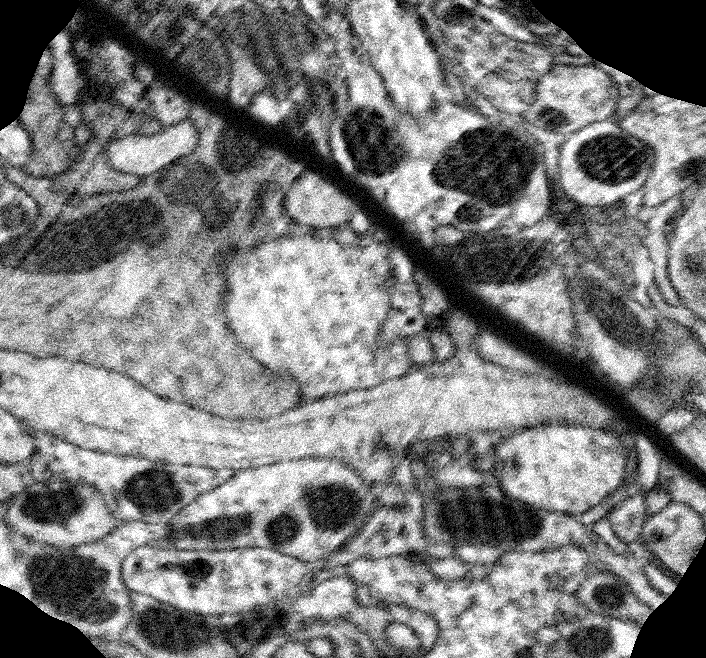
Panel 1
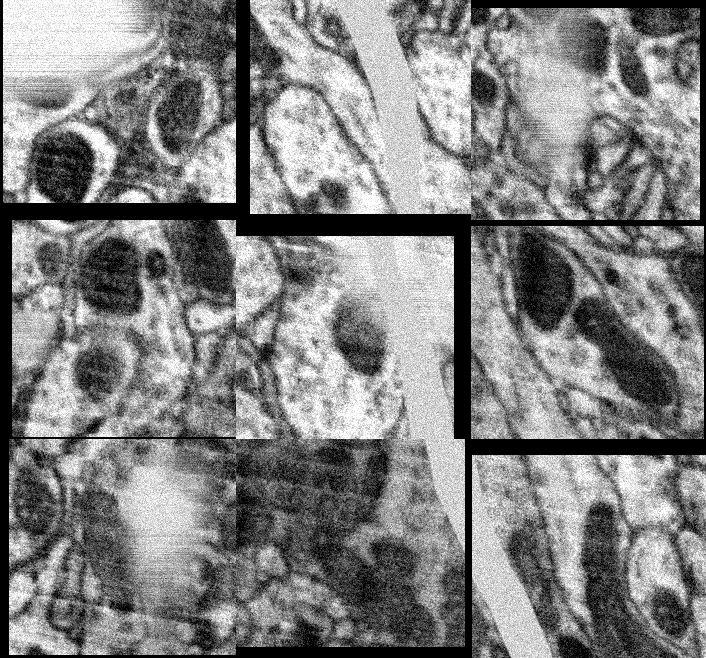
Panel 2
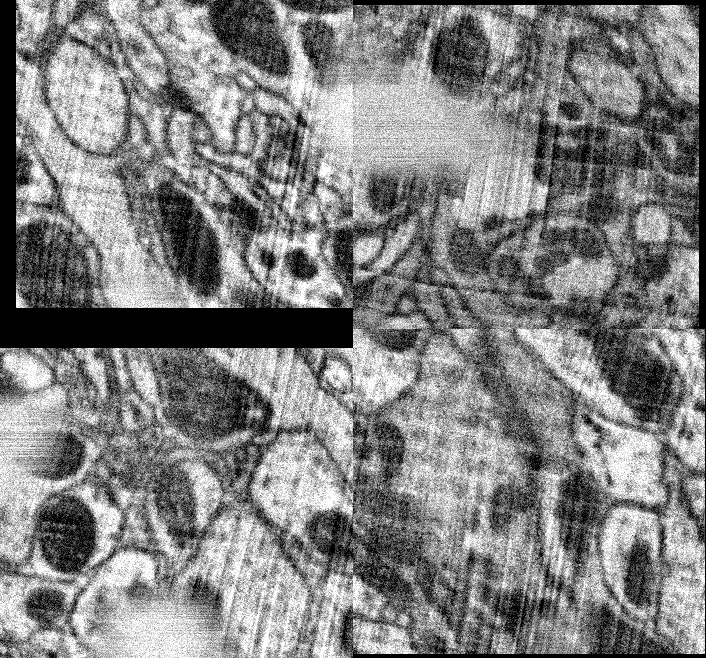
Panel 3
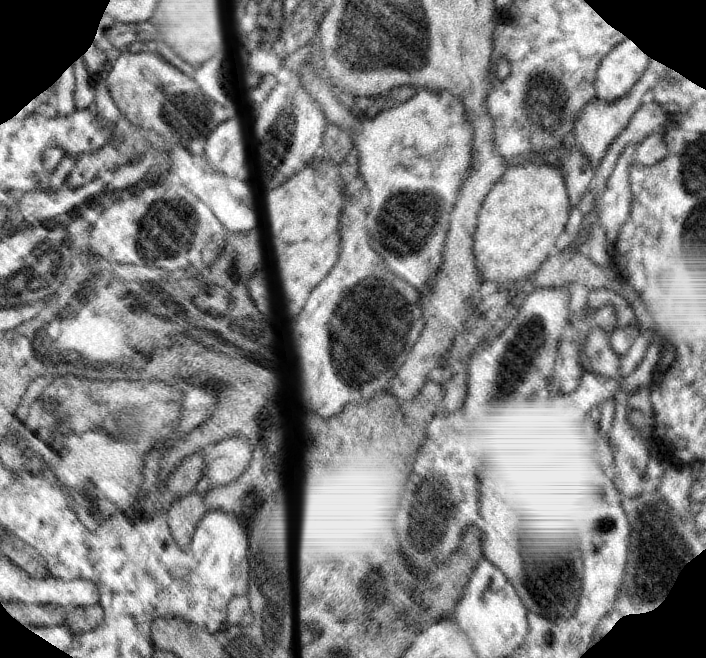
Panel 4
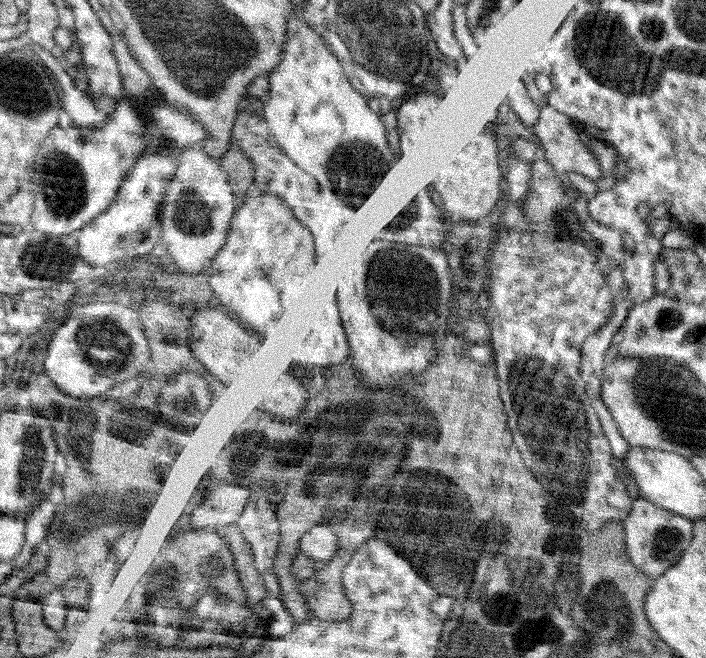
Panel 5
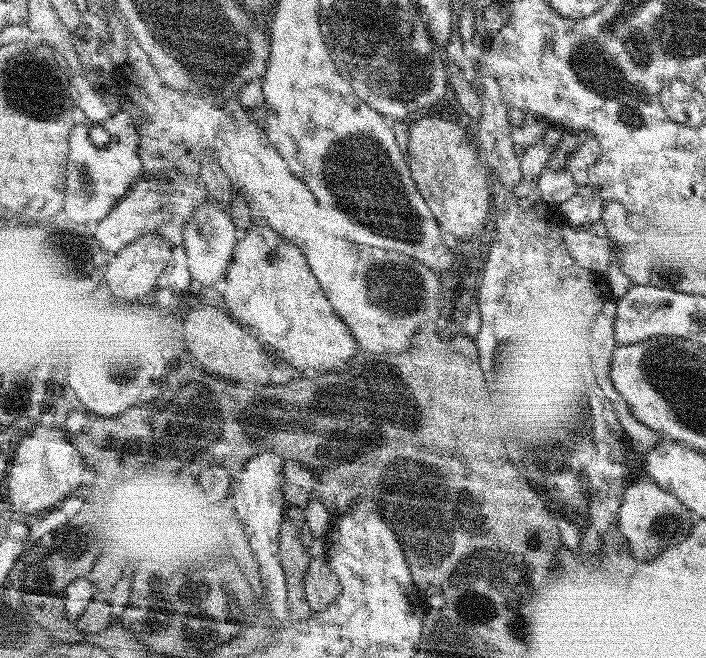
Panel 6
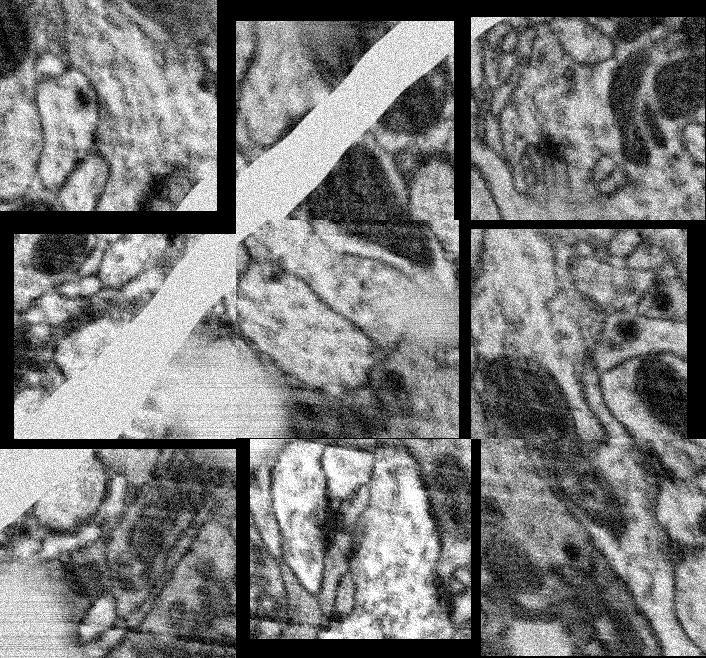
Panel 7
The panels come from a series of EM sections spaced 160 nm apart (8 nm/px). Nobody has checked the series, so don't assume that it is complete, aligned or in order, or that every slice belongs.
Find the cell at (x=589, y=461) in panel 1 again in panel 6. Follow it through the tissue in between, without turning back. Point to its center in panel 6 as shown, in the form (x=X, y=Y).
(x=443, y=161)

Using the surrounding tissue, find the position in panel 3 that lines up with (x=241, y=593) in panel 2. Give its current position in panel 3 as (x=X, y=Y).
(x=620, y=272)

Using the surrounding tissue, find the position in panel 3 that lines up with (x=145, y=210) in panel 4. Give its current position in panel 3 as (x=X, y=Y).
(x=437, y=50)

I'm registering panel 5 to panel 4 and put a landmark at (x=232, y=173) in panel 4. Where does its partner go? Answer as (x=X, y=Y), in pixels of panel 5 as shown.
(x=121, y=271)

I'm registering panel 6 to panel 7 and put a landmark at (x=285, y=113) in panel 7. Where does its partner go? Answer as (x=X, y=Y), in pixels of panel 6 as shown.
(x=316, y=114)

